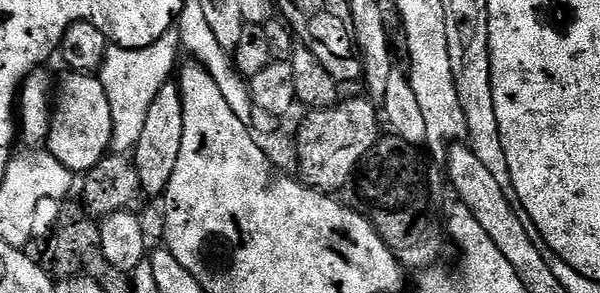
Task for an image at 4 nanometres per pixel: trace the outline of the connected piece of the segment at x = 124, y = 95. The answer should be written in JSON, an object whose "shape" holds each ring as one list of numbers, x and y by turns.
{"shape":[[172,28,148,48,115,49,115,54,111,53,108,61,101,67,102,86,110,95,112,120,118,121,118,152,133,151,140,140,144,122,152,116,153,110,150,109,153,108,162,85,169,80,170,73,174,70,174,61,178,58,178,40,180,41,179,31]]}

